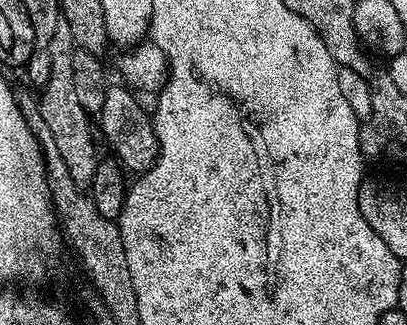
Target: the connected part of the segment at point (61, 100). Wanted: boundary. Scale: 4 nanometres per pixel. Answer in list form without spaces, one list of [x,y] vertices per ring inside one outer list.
[[[60,24],[56,28],[56,36],[52,36],[52,40],[50,41],[50,45],[48,47],[48,53],[50,55],[50,75],[48,76],[48,80],[46,81],[46,85],[41,87],[40,94],[42,94],[42,98],[39,97],[37,99],[38,103],[38,111],[40,112],[40,116],[44,120],[44,124],[48,124],[48,132],[52,132],[52,140],[56,140],[56,152],[60,152],[60,160],[64,160],[64,168],[68,168],[68,176],[72,176],[72,180],[77,184],[79,188],[89,187],[90,181],[92,180],[92,176],[96,176],[96,168],[98,167],[98,163],[100,161],[100,155],[98,155],[98,150],[94,147],[94,134],[96,138],[96,132],[90,128],[90,122],[92,122],[91,115],[86,114],[84,112],[84,108],[80,104],[80,99],[76,97],[76,87],[72,85],[72,56],[75,52],[75,44],[72,40],[72,36],[68,32],[68,28],[64,24]]]

